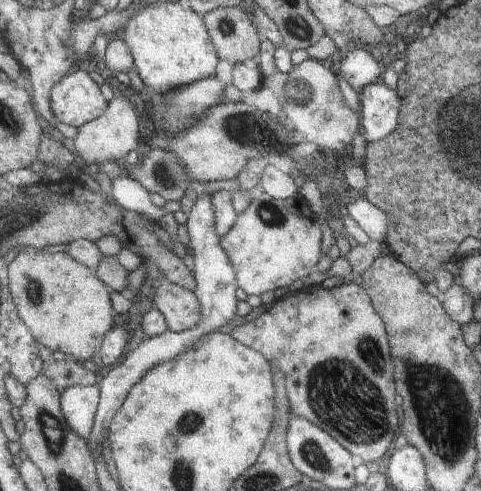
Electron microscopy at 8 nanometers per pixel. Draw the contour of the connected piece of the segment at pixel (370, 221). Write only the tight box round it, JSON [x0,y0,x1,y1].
[344,198,391,242]

